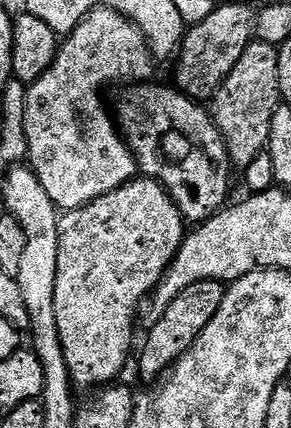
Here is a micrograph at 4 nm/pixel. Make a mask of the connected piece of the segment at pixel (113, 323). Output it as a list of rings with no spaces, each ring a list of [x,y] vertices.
[[[133,178],[127,184],[123,184],[118,190],[110,190],[110,194],[102,194],[94,202],[90,202],[81,208],[74,208],[65,211],[59,217],[58,226],[58,274],[54,282],[54,318],[60,331],[60,345],[66,358],[69,377],[77,389],[88,388],[96,390],[101,386],[107,386],[117,379],[116,376],[124,368],[124,363],[128,360],[128,351],[132,348],[132,331],[136,328],[136,311],[140,308],[140,303],[147,301],[151,293],[155,292],[160,280],[164,276],[164,271],[172,265],[178,250],[182,246],[186,235],[186,221],[184,215],[174,206],[170,194],[160,185],[159,180],[151,178]]]

